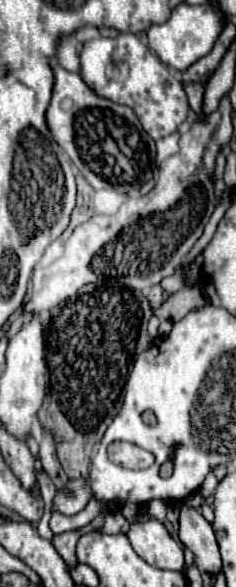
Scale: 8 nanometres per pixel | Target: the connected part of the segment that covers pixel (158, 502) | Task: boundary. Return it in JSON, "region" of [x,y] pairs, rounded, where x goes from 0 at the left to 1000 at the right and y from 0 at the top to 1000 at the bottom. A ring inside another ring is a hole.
{"region":[[[648,850],[631,857],[631,884],[623,891],[564,891],[538,905],[538,915],[572,935],[572,942],[648,966],[775,973],[775,932],[716,911],[691,894],[708,871],[708,857],[691,850]]]}

